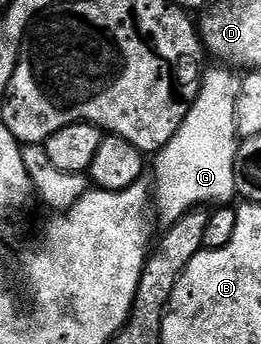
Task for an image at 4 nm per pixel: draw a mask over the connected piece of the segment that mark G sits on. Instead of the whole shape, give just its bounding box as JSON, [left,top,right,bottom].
[152,65,242,224]

